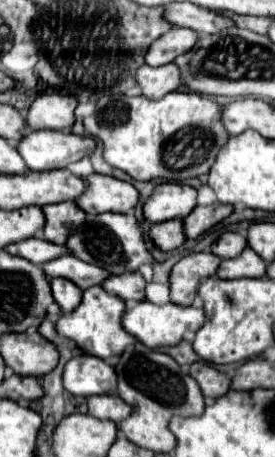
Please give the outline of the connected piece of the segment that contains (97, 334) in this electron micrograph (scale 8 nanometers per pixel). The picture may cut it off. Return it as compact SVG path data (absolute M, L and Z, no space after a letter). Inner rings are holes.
M96 285L84 291L82 303L78 309L74 309L72 313L64 313L58 323L56 329L60 335L76 341L76 345L86 351L88 355L100 357L100 359L110 359L110 357L120 357L120 353L126 351L128 345L136 343L136 337L130 335L124 327L122 327L122 315L126 311L126 303L124 299L110 295L108 291L104 291L104 287Z

